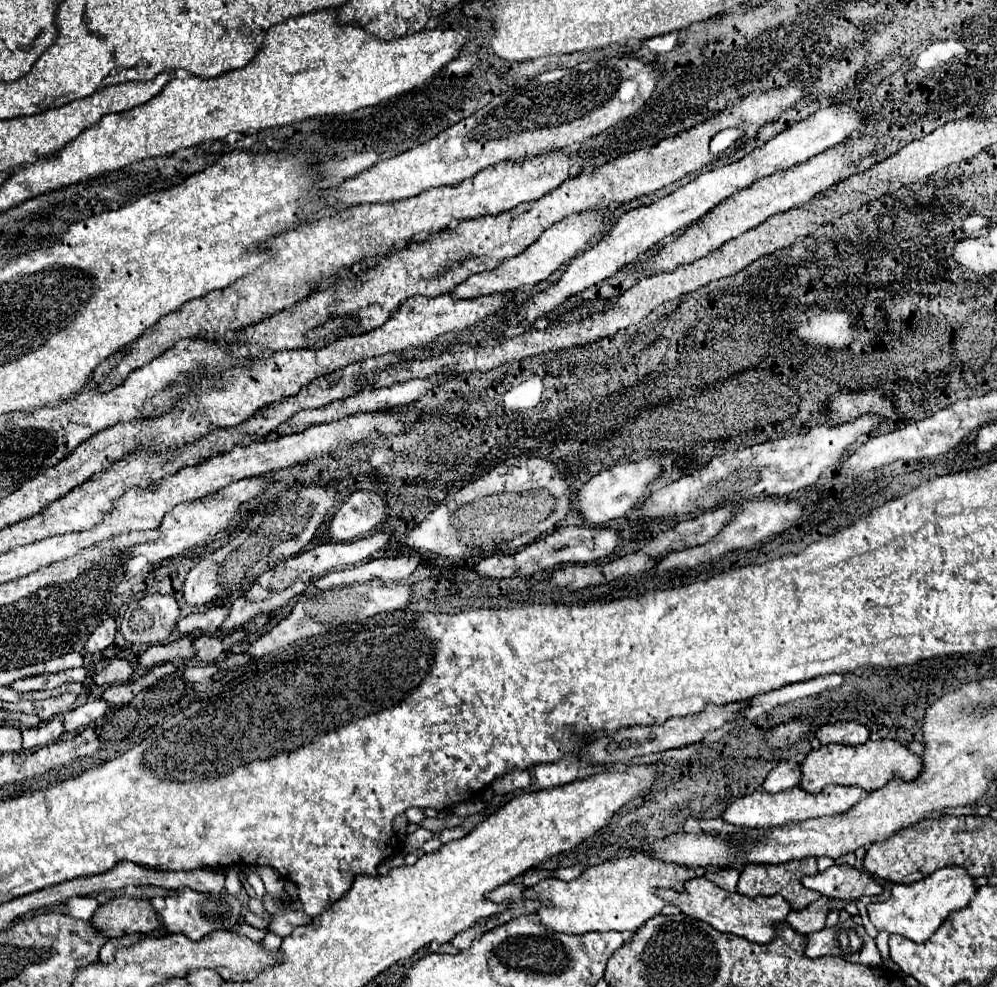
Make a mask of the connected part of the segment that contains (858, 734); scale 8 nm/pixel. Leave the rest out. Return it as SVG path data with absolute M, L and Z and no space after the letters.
M840 721L832 725L822 725L816 731L816 737L822 745L828 743L844 743L844 745L862 745L868 741L870 731L856 721Z

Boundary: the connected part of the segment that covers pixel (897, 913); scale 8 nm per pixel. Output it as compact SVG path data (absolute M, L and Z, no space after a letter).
M946 867L908 885L896 883L892 887L890 899L868 905L868 915L878 931L898 933L902 937L912 939L914 943L924 943L926 939L932 937L932 933L942 925L942 921L952 911L968 905L974 891L976 891L974 879L970 879L970 875L962 867Z

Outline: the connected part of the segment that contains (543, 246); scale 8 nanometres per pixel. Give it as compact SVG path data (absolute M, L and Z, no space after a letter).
M598 209L598 211L584 211L584 215L572 215L570 219L562 219L560 223L550 227L544 235L540 235L540 239L532 243L526 251L504 259L504 263L500 263L492 271L482 271L482 273L468 277L464 283L456 285L450 291L450 295L454 299L474 299L474 297L492 295L492 293L518 291L524 285L536 285L548 279L562 263L570 261L576 253L584 251L598 231L604 231L604 217L608 217L608 211Z

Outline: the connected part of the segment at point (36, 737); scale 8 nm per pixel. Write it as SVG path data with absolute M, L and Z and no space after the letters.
M54 717L54 719L50 719L50 721L46 721L46 723L40 723L38 727L32 727L32 729L22 731L24 749L32 751L32 749L36 749L36 747L44 747L44 745L48 745L48 743L58 741L62 735L64 735L62 719L60 719L60 717Z

